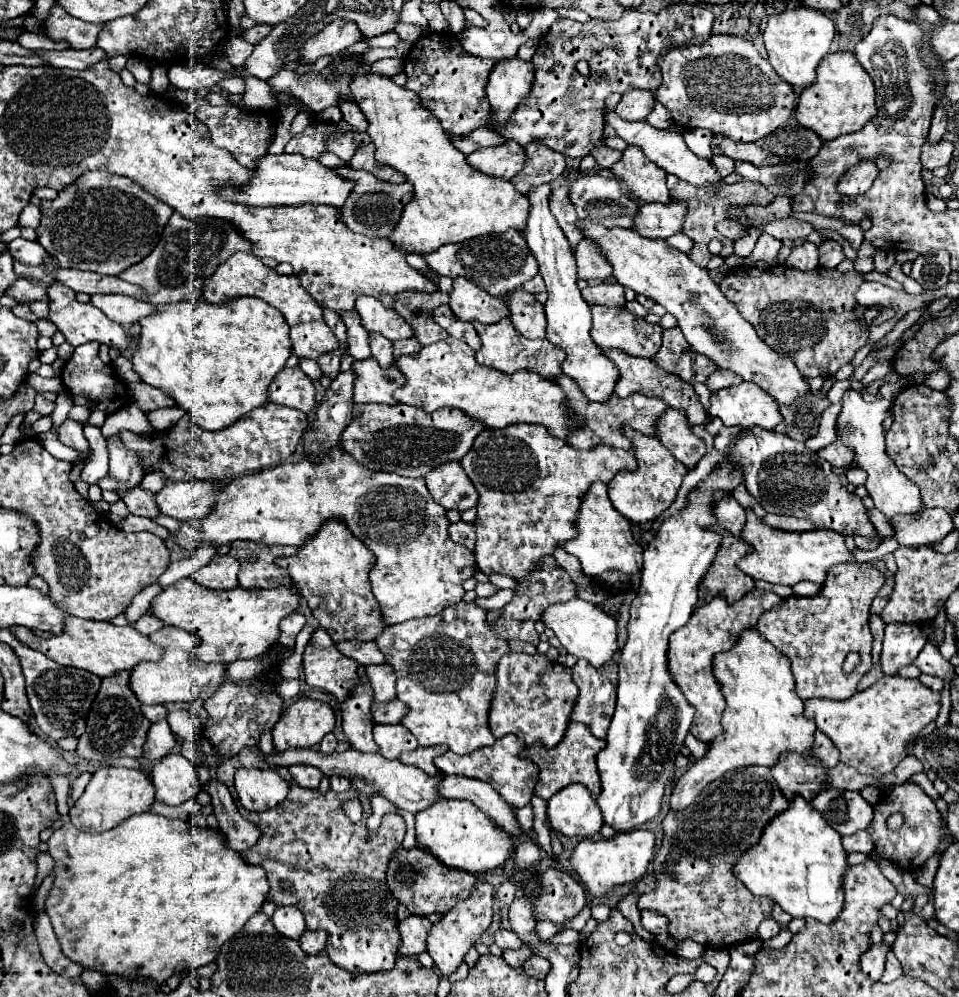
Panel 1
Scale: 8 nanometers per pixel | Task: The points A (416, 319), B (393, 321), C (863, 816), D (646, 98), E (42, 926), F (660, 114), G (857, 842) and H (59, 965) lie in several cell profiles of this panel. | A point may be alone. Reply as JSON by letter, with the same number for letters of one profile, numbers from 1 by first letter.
{"A":1,"B":2,"C":3,"D":4,"E":5,"F":6,"G":7,"H":5}

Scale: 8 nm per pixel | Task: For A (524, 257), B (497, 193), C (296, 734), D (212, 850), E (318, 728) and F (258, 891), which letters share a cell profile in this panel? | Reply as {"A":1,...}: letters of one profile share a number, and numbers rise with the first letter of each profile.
{"A":1,"B":2,"C":3,"D":4,"E":3,"F":4}

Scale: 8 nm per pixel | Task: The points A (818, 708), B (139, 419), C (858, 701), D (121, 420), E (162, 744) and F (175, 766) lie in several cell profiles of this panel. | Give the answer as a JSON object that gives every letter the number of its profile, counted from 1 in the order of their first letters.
{"A":1,"B":2,"C":1,"D":2,"E":3,"F":4}

